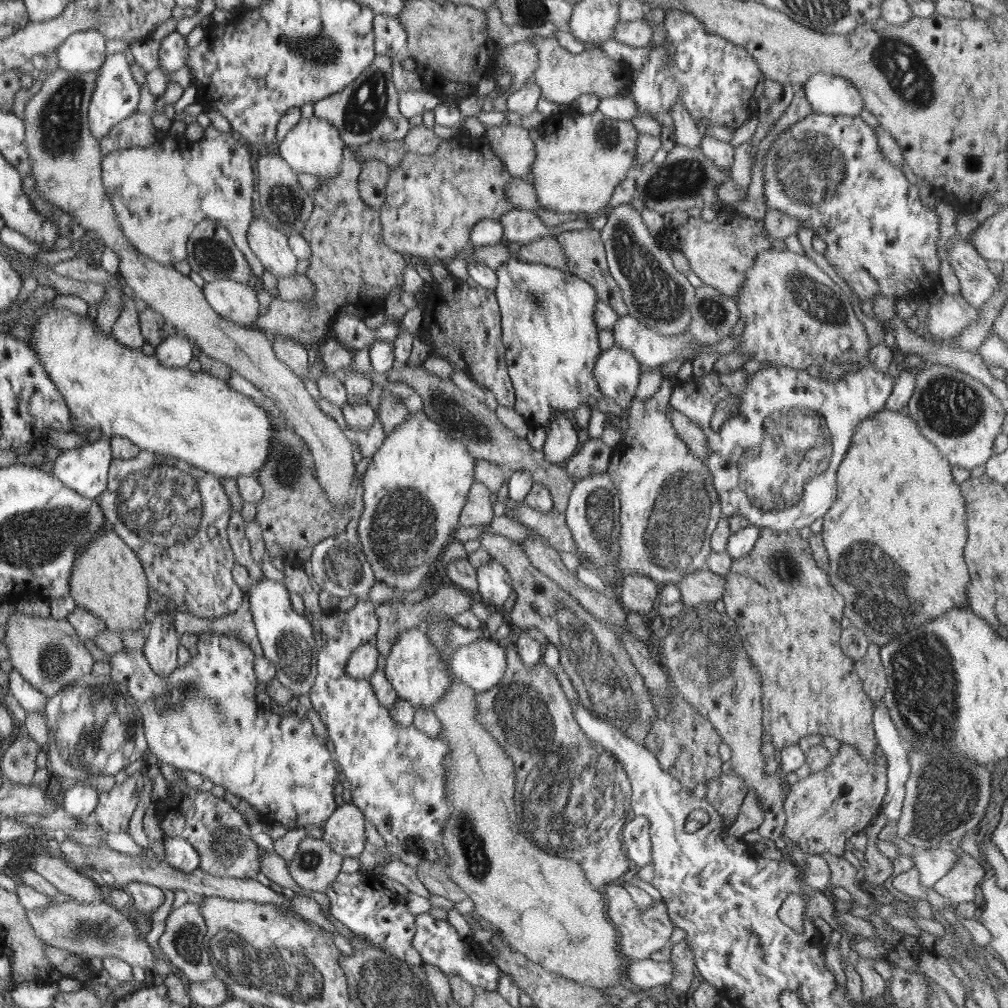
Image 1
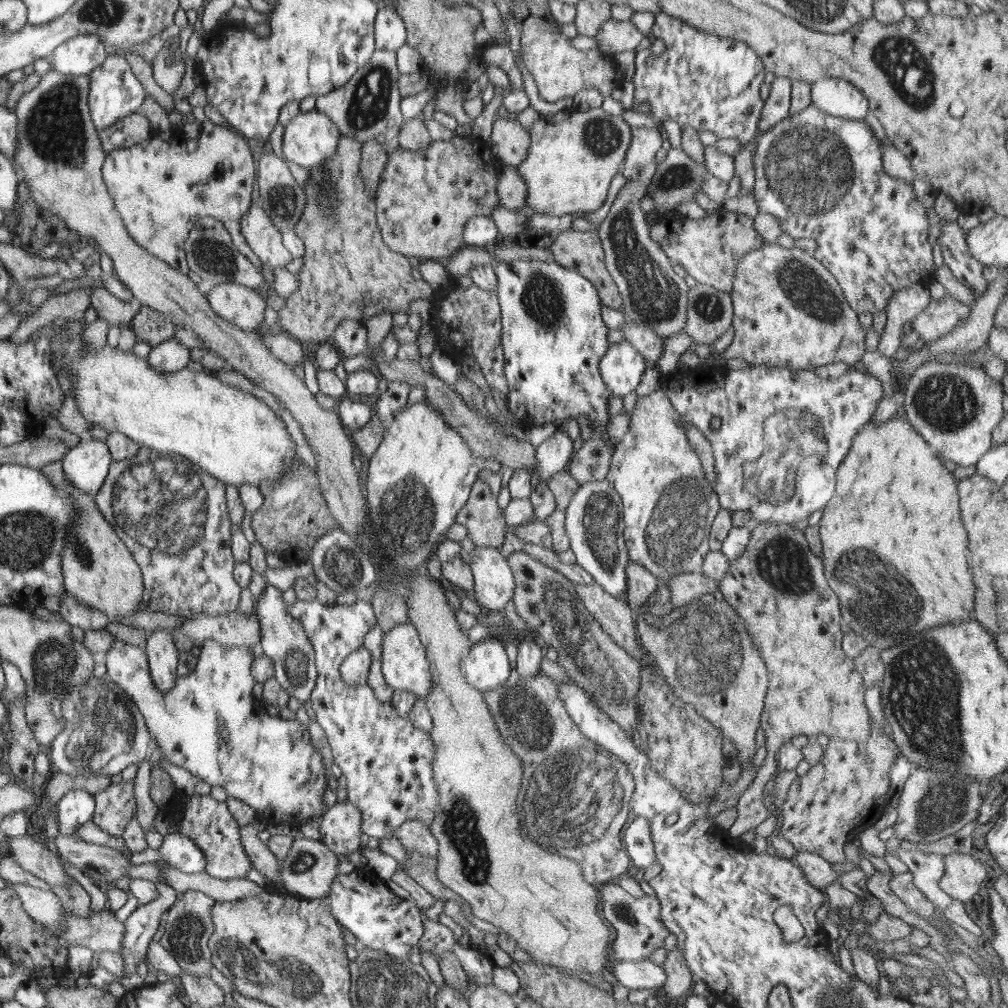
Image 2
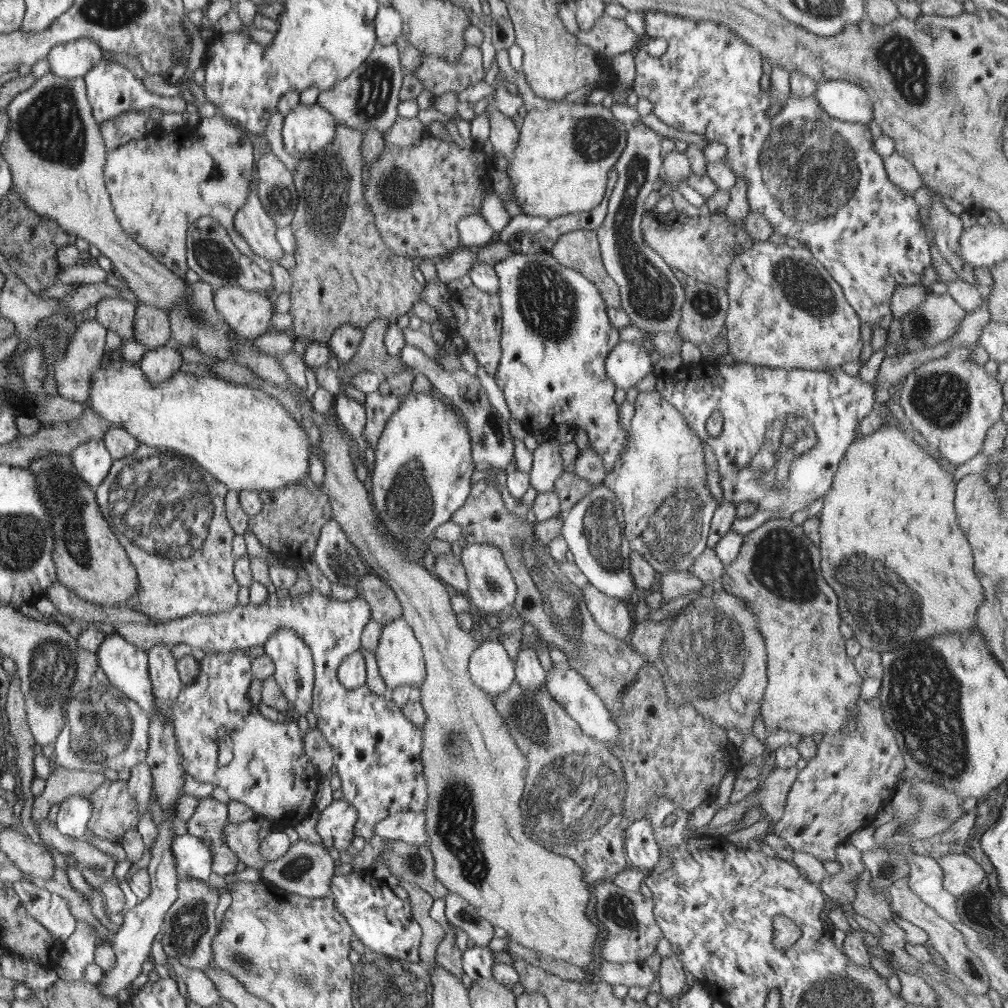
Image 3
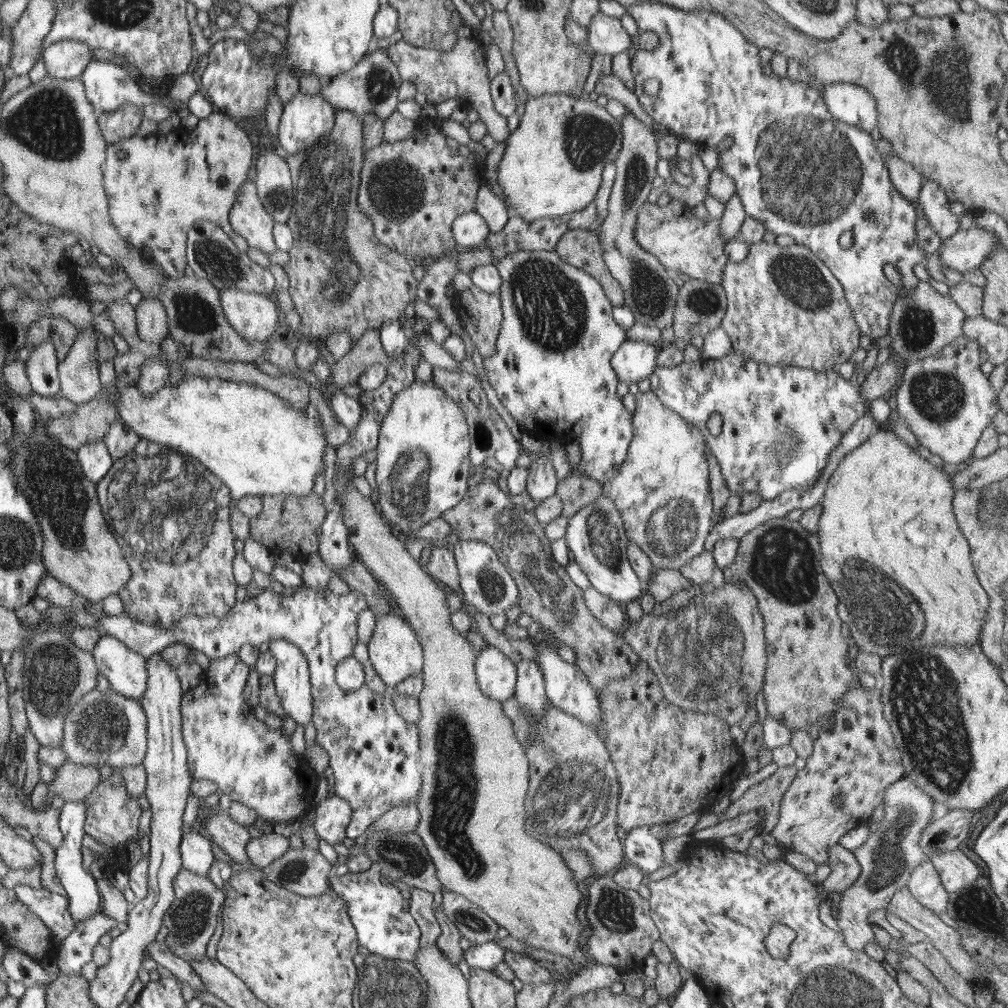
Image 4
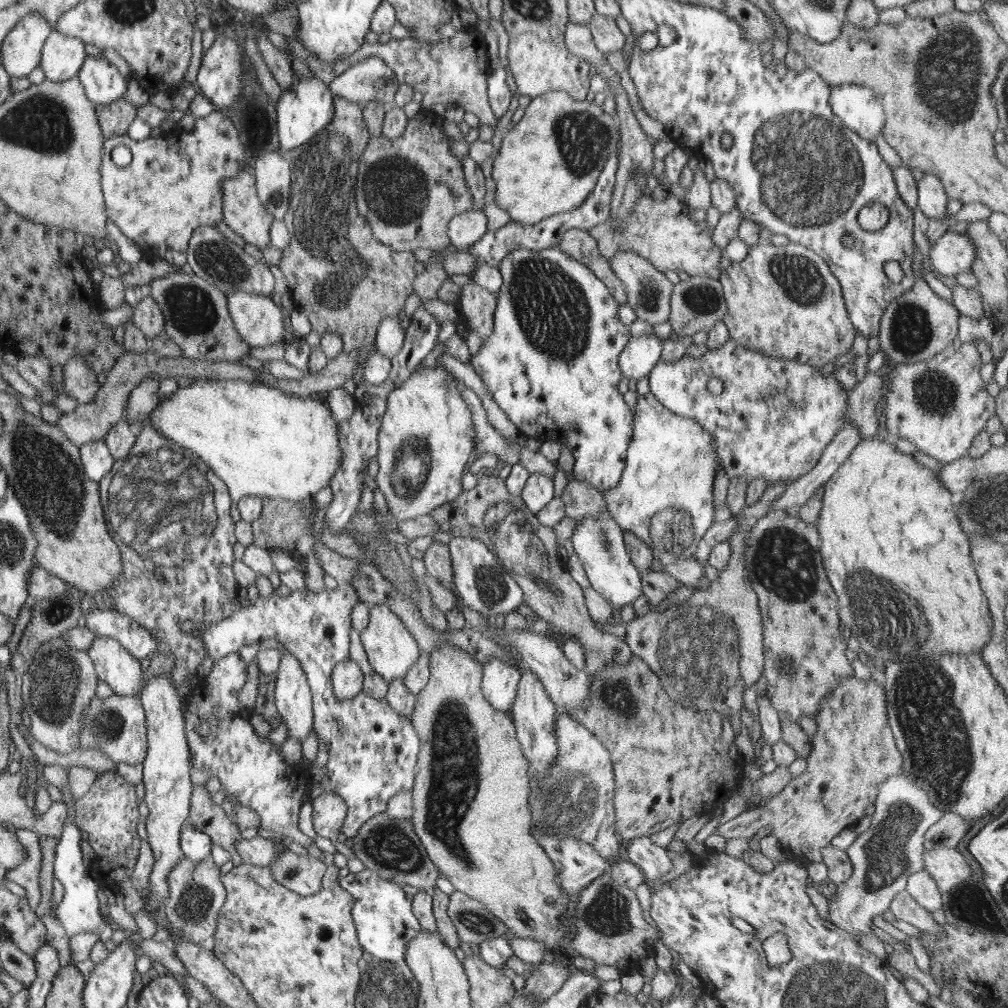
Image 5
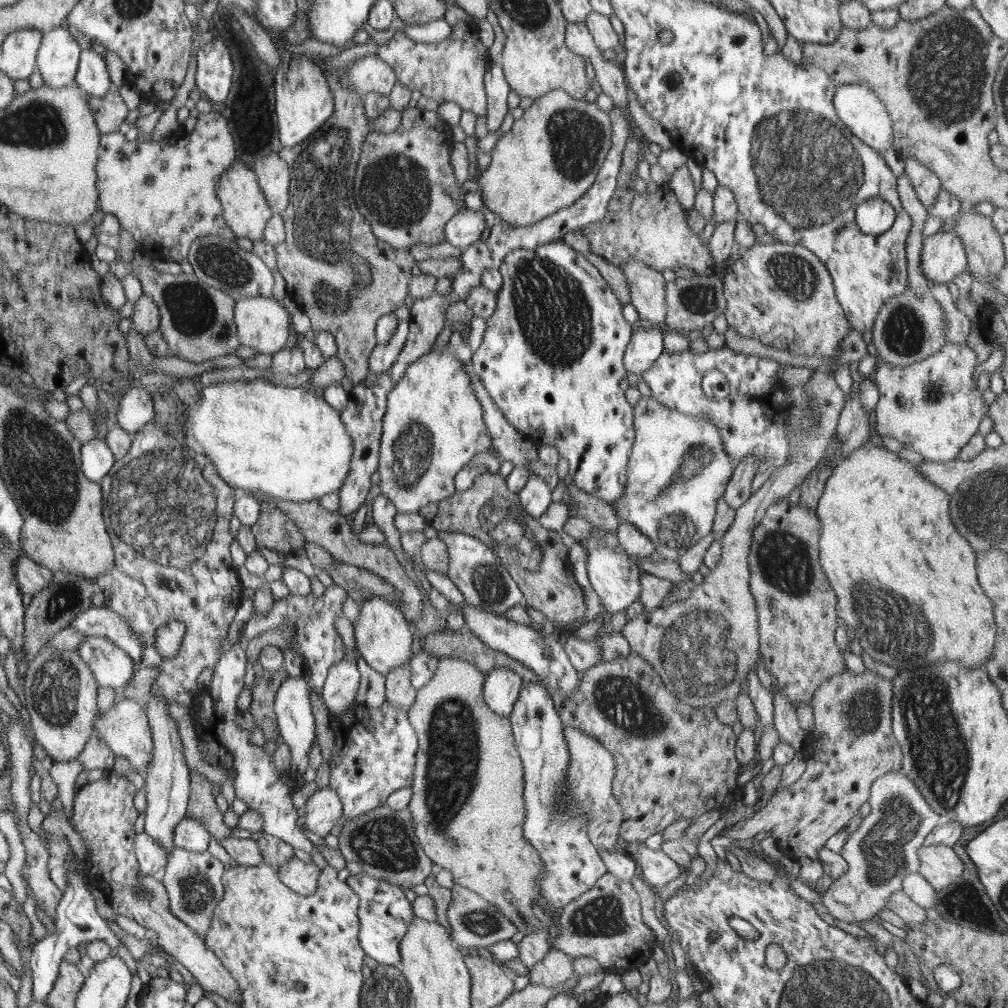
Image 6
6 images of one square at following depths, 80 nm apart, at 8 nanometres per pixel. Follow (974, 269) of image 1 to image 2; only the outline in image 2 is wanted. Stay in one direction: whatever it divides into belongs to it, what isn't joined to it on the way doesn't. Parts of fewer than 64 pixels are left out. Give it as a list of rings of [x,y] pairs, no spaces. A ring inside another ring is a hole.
[[[941,219],[941,232],[938,238],[945,264],[958,281],[962,282],[968,290],[980,297],[986,292],[989,283],[982,274],[984,265],[970,254],[966,237],[957,221],[944,221]]]

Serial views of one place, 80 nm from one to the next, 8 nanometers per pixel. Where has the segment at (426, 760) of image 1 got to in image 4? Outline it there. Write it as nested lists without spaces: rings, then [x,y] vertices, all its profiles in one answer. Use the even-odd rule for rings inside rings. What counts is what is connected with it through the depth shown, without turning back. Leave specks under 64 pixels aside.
[[[302,585],[294,591],[292,596],[283,596],[276,593],[272,588],[263,591],[258,596],[247,599],[237,605],[230,613],[222,618],[216,616],[198,617],[188,616],[176,622],[176,626],[160,628],[138,622],[124,613],[118,616],[98,614],[99,627],[103,628],[106,635],[112,635],[118,640],[125,642],[132,650],[141,655],[152,656],[160,653],[167,646],[174,643],[189,644],[195,651],[203,652],[210,659],[219,659],[229,654],[238,653],[244,644],[252,644],[259,647],[262,642],[268,642],[279,638],[293,642],[305,654],[311,671],[312,694],[315,695],[315,724],[317,735],[316,741],[328,754],[329,766],[332,768],[335,785],[335,794],[351,803],[353,817],[351,824],[347,826],[347,837],[358,838],[364,831],[376,822],[383,814],[392,810],[403,802],[417,802],[421,794],[421,786],[424,778],[419,766],[419,758],[422,751],[422,741],[419,738],[419,727],[416,723],[404,720],[394,706],[384,698],[384,694],[376,694],[368,685],[363,684],[354,692],[343,691],[336,682],[335,670],[337,664],[353,654],[354,647],[358,642],[359,635],[356,627],[358,615],[368,608],[368,601],[358,591],[351,590],[348,594],[336,594],[326,589],[313,589]]]

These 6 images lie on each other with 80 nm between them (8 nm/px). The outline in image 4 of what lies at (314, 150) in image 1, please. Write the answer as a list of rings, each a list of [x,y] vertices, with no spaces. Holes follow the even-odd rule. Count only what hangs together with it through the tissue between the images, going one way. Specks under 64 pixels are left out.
[[[299,90],[290,102],[283,105],[283,109],[278,127],[277,144],[282,145],[291,156],[316,146],[335,126],[334,108],[322,98],[321,93],[304,95]]]

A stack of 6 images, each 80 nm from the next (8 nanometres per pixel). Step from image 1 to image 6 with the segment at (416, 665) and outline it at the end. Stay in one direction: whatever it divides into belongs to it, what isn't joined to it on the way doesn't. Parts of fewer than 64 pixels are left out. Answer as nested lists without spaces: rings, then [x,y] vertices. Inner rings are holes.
[[[372,597],[360,604],[360,617],[354,623],[355,639],[362,658],[376,672],[388,674],[393,668],[407,664],[413,656],[413,630],[403,614],[382,597]]]

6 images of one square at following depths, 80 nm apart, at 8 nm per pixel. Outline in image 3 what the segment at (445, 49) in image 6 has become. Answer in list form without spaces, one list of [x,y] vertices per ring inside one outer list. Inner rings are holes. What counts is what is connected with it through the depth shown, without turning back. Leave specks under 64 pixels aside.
[[[467,45],[454,63],[440,59],[438,55],[420,52],[420,67],[412,73],[417,76],[424,89],[438,98],[445,92],[460,93],[484,79],[482,52],[474,45]],[[493,104],[486,108],[490,113],[490,142],[493,153],[501,154],[504,158],[513,157],[520,135],[518,125],[511,117],[502,114]]]

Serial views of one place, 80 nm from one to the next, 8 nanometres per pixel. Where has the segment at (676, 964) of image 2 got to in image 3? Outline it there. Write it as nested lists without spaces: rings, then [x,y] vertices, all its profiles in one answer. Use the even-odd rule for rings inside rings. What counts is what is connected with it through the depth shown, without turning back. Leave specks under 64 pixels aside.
[[[676,956],[662,959],[656,990],[665,998],[675,1000],[688,990],[686,972]]]

